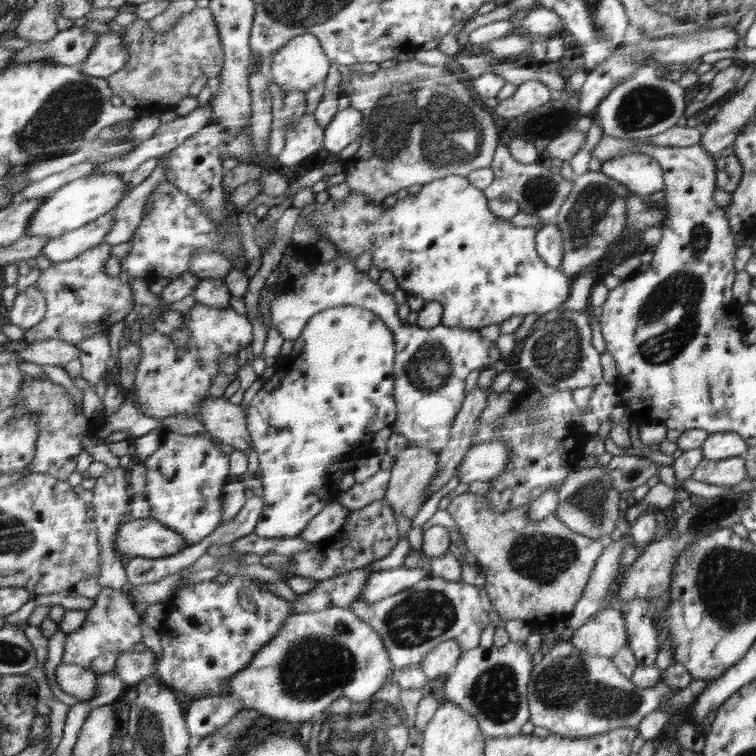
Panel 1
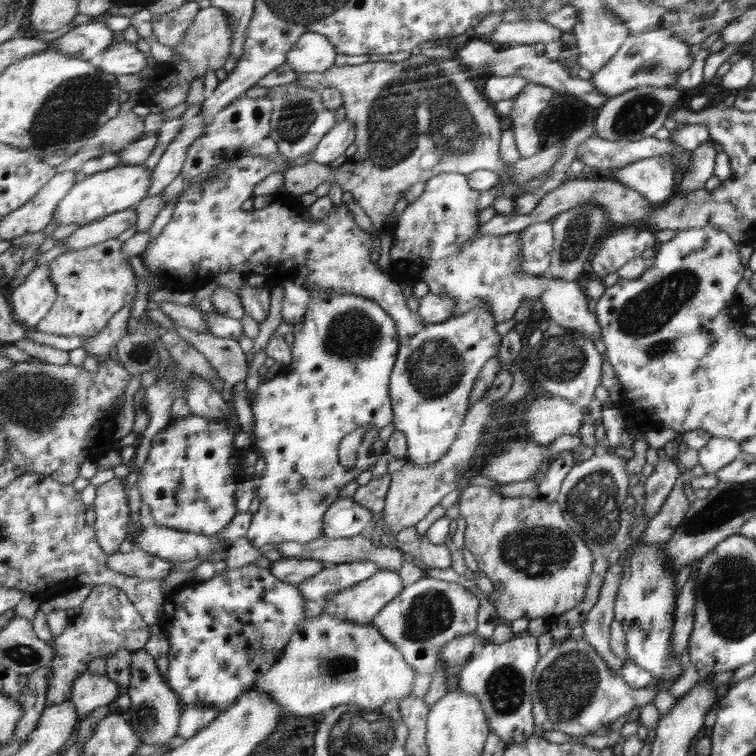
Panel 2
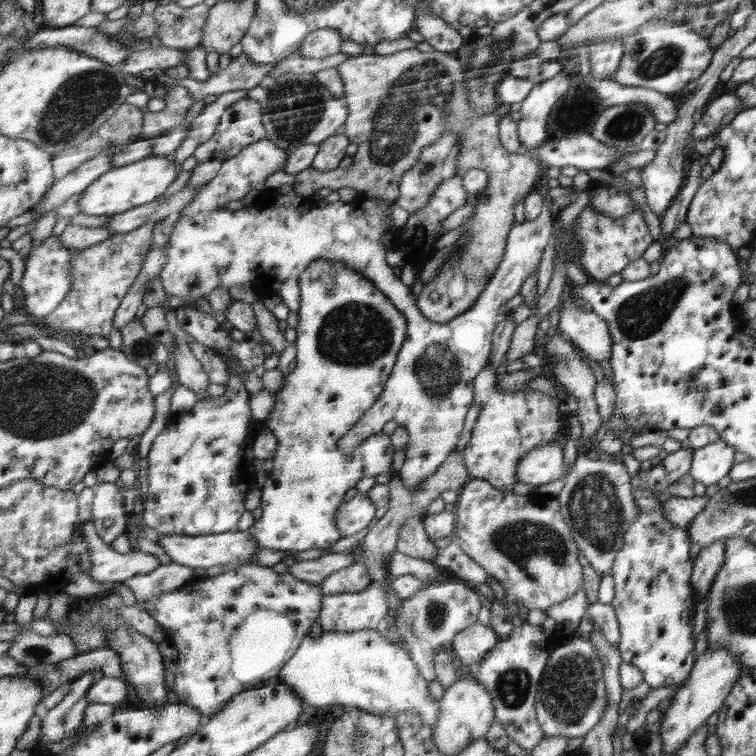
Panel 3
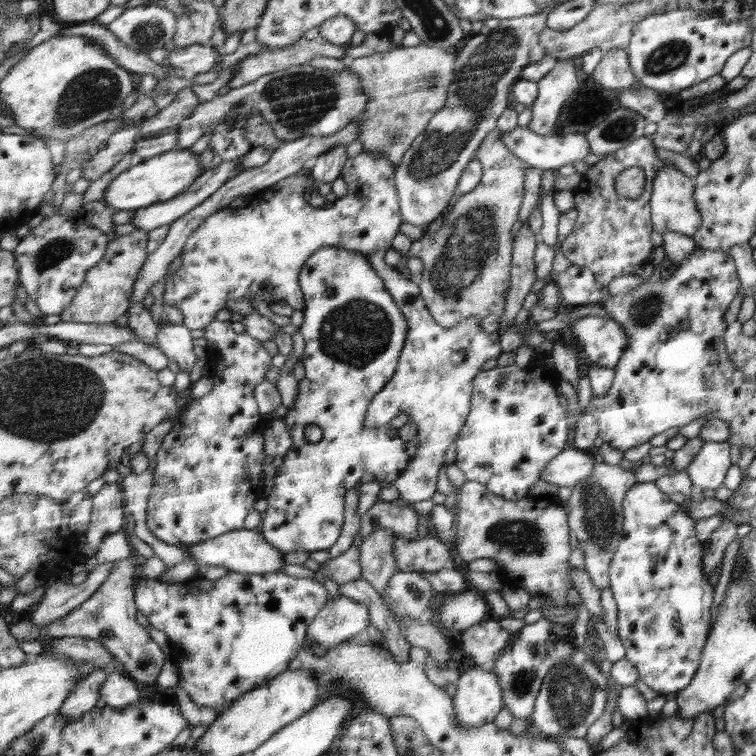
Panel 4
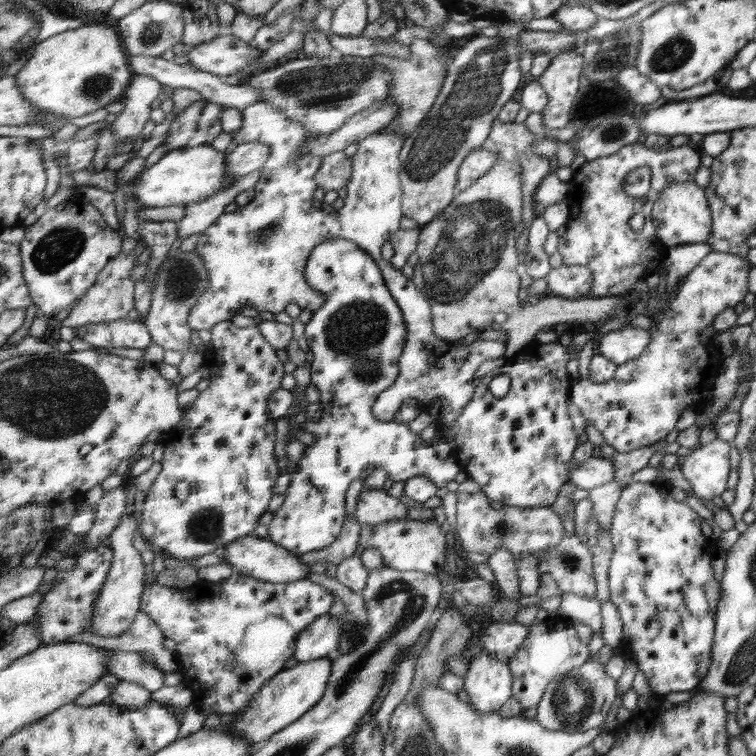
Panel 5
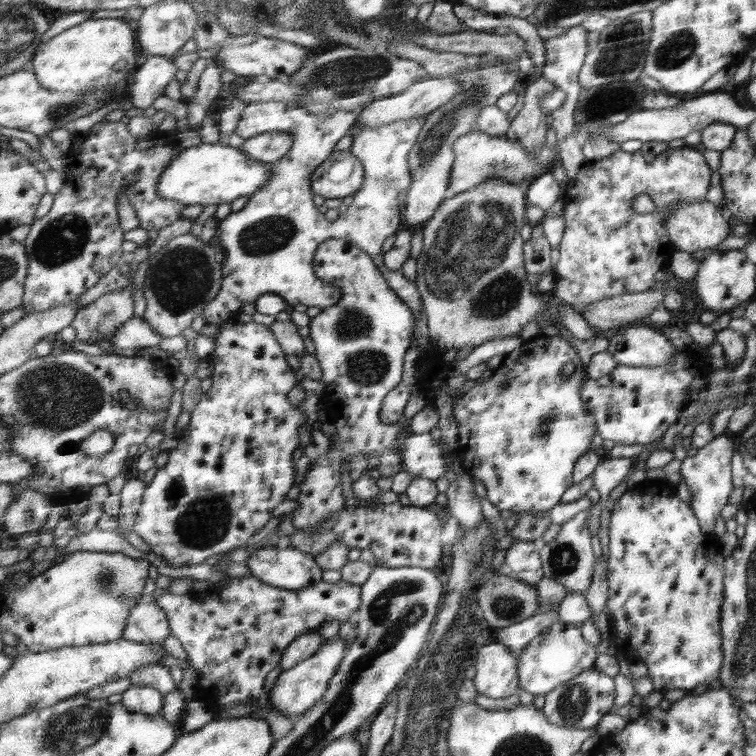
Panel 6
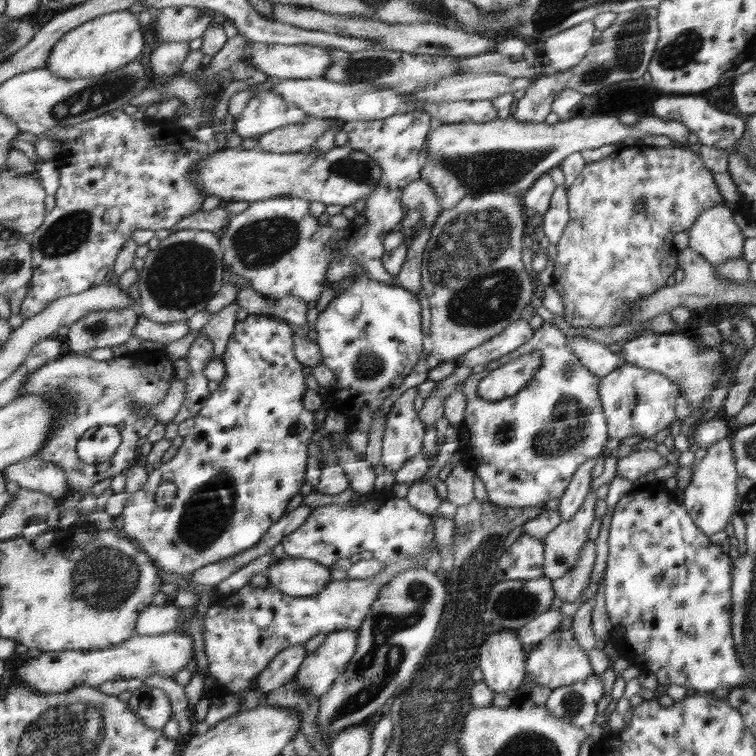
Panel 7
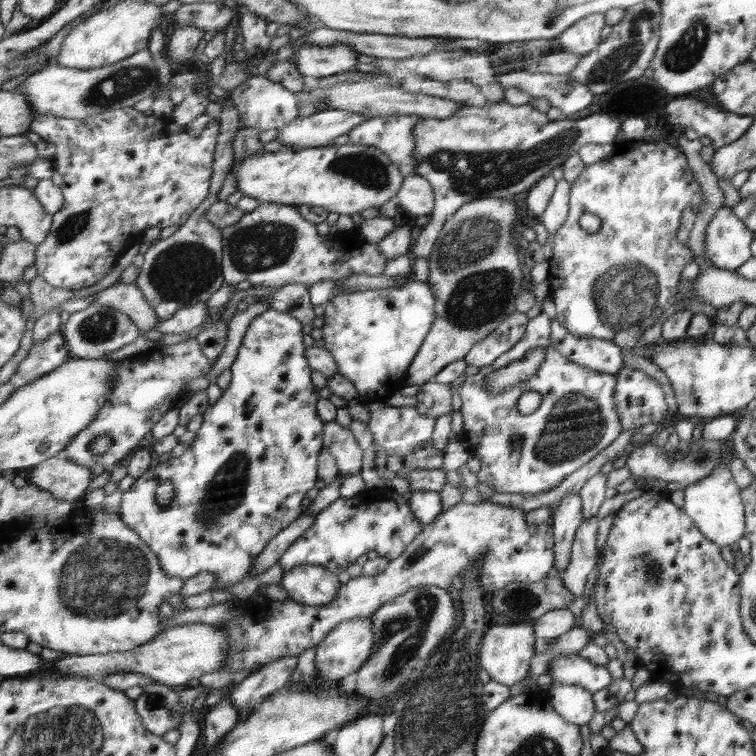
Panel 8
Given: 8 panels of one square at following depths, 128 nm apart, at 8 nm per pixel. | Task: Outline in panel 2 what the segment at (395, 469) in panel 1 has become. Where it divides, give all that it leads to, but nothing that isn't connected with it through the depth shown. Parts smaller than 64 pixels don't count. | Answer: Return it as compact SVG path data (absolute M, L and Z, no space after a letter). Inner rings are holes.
M501 368L486 395L479 402L471 406L465 423L461 426L457 440L453 442L444 457L432 465L424 466L406 461L398 471L391 474L392 482L390 483L383 508L384 532L388 536L395 537L402 528L415 526L422 519L426 519L430 510L436 504L439 504L440 500L448 492L452 492L452 490L458 488L457 486L460 480L462 480L462 475L468 470L468 466L470 466L470 460L474 459L476 450L480 448L479 439L483 435L485 421L492 415L492 403L498 401L509 392L513 380L512 373L507 368Z

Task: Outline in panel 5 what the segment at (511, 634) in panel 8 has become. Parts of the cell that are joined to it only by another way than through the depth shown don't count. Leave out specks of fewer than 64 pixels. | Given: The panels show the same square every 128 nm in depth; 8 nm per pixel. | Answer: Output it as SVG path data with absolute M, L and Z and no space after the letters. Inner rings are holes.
M481 652L464 678L469 702L480 713L498 711L513 696L513 673L508 660L500 661Z

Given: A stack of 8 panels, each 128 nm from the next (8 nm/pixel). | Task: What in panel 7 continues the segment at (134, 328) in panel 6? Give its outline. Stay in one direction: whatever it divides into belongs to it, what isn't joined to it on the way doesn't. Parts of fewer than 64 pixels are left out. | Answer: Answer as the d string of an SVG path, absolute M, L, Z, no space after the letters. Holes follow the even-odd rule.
M141 314L138 326L135 329L135 336L143 341L156 341L168 345L176 342L184 336L188 336L192 328L190 328L190 320L176 322L174 324L158 323L146 318Z

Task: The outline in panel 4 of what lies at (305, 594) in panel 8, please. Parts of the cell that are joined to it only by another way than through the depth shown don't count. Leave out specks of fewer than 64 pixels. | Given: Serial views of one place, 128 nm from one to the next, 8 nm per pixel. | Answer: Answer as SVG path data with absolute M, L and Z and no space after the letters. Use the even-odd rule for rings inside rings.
M240 529L232 533L226 533L193 546L187 550L190 559L198 562L203 568L209 565L224 566L229 571L242 572L248 574L268 574L270 572L281 572L286 562L282 551L275 548L272 543L266 541L262 533L254 530Z

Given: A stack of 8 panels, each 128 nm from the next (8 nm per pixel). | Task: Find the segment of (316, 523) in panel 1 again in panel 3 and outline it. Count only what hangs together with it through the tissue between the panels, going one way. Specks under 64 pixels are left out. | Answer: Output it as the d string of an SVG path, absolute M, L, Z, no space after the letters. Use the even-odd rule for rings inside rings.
M359 492L350 500L344 501L337 513L337 526L341 536L352 536L362 528L368 527L370 521L376 520L376 509L374 501L366 492Z

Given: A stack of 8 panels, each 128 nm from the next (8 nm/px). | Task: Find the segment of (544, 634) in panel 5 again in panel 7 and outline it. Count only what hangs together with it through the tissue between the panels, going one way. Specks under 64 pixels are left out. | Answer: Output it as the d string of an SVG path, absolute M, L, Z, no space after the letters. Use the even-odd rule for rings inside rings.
M571 627L569 630L560 628L554 630L550 636L540 640L534 646L534 650L526 656L526 669L528 669L528 674L526 674L528 680L534 685L548 686L552 690L586 680L595 674L593 665L589 660L589 651L584 650L578 644L578 638L574 636Z

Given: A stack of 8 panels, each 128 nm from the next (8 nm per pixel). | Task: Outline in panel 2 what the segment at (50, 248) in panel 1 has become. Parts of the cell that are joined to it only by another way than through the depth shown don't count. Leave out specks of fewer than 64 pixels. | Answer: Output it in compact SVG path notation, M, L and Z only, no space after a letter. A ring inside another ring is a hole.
M136 207L116 212L112 216L95 220L90 224L78 228L74 234L70 234L64 239L66 245L70 245L70 250L82 250L94 245L112 240L127 231L130 226L139 223L139 214Z

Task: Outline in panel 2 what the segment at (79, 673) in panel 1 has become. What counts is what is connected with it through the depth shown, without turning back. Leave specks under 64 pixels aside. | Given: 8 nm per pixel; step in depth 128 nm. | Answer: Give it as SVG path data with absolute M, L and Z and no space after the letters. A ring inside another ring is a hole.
M92 670L82 672L82 676L74 680L71 699L78 707L79 724L96 708L106 705L113 707L122 694L120 686L107 674L96 675Z

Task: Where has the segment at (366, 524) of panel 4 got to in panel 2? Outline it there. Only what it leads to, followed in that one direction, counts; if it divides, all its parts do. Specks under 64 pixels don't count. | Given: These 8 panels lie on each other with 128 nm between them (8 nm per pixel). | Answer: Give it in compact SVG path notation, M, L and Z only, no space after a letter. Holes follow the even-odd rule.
M415 526L402 528L395 536L397 549L417 561L422 567L448 568L452 566L451 552L446 544L436 544L418 534Z

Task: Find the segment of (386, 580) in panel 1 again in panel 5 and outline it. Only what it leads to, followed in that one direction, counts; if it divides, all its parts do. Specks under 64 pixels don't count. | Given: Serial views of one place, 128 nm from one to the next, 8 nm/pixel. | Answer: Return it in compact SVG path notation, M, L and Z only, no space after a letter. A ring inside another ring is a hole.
M330 614L318 617L296 639L293 657L302 663L335 655L345 621L344 618L332 618Z

